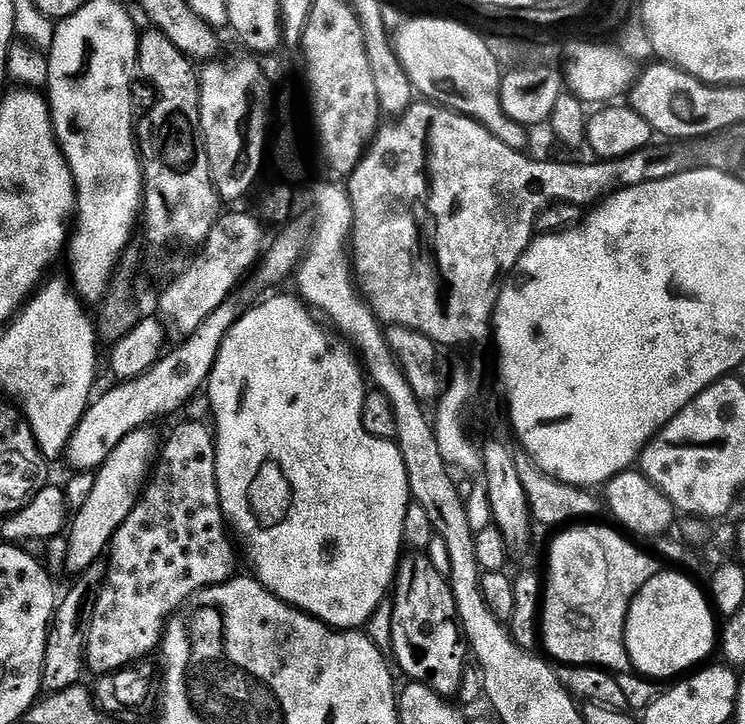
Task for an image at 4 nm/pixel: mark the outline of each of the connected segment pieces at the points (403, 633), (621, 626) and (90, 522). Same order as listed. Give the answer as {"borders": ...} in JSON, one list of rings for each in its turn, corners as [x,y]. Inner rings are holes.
{"borders":[[[[408,550],[401,555],[390,609],[393,612],[391,655],[402,666],[405,677],[426,685],[440,696],[455,697],[464,680],[464,652],[466,656],[460,619],[448,578],[434,570],[423,551]]],[[[580,522],[565,527],[557,531],[557,536],[552,540],[552,549],[548,552],[546,587],[542,592],[542,644],[548,647],[547,655],[553,661],[562,664],[590,664],[593,668],[603,668],[619,674],[632,668],[632,660],[624,641],[628,611],[642,586],[646,586],[646,582],[656,576],[658,565],[654,557],[647,556],[638,545],[631,544],[627,540],[629,537],[615,527],[603,528],[594,523],[598,522]]],[[[145,426],[126,434],[126,438],[122,438],[122,442],[118,442],[118,446],[112,451],[110,458],[106,458],[106,462],[95,473],[94,491],[91,492],[90,498],[86,498],[86,506],[75,509],[70,520],[70,527],[66,532],[68,541],[66,568],[67,571],[72,571],[72,574],[86,571],[89,566],[101,559],[100,555],[103,552],[105,555],[106,549],[111,545],[114,534],[118,530],[118,526],[122,526],[122,522],[126,522],[126,518],[130,516],[130,510],[134,510],[134,506],[140,501],[140,493],[146,487],[146,481],[153,471],[154,461],[158,456],[158,440],[156,444],[156,436],[151,432],[152,430],[151,427]]]]}

